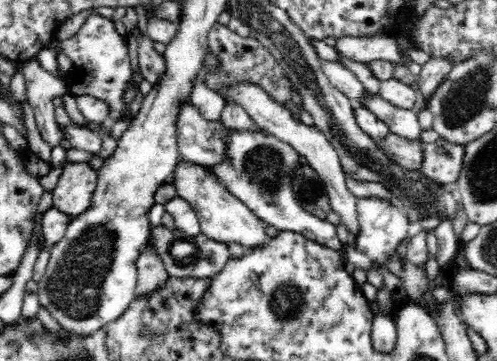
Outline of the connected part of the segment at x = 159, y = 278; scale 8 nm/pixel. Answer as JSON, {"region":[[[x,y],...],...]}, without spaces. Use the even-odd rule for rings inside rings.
{"region":[[[151,237],[146,243],[146,247],[142,249],[138,257],[138,283],[136,283],[136,296],[149,296],[152,290],[155,290],[158,286],[165,284],[165,279],[170,276],[166,273],[160,258],[151,251]]]}

